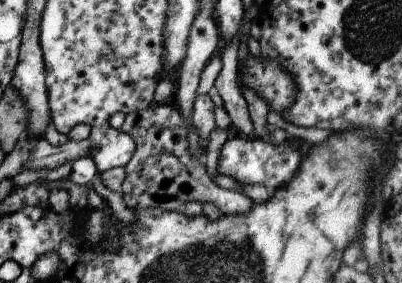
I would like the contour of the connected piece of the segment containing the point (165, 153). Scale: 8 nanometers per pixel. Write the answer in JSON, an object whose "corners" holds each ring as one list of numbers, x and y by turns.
{"corners":[[151,103,145,109,129,111,125,114,124,121,118,129,127,134,135,144,133,157,124,167,124,178,121,183,122,200,130,210,147,209,147,207,159,209,164,212,183,213,186,201,199,201,199,203,213,203,219,209,221,215,245,215,251,209,251,200,239,192,229,188,219,187,211,181,204,166,189,153,187,149,187,129,178,112,178,109,169,107,168,104]]}

